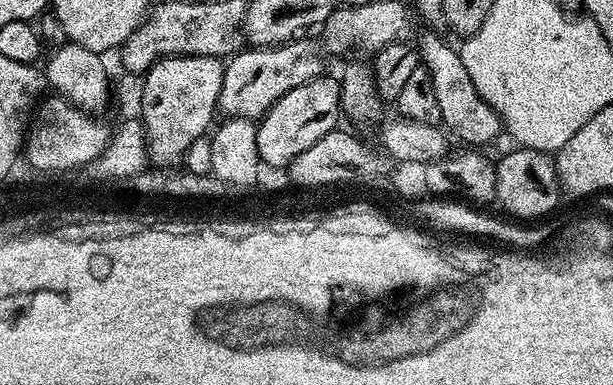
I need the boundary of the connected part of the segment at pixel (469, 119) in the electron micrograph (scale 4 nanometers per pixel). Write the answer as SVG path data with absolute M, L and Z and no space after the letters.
M426 34L427 36L421 36L418 38L418 40L415 40L415 47L417 49L417 59L419 61L420 67L425 68L427 70L427 74L431 74L431 86L435 86L435 99L439 101L439 114L441 115L441 124L444 125L446 129L450 133L451 131L454 132L455 135L458 136L459 139L462 140L462 145L465 146L481 146L477 144L489 144L492 142L493 139L496 138L497 135L502 135L503 132L503 125L501 123L501 115L499 115L498 112L496 112L490 104L485 101L481 95L479 94L479 90L475 90L475 82L471 82L471 74L467 74L467 66L463 66L463 58L461 57L460 51L456 47L454 48L445 48L445 44L440 35L434 35L434 34Z

